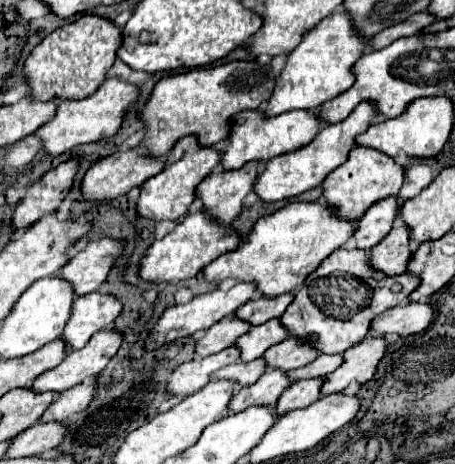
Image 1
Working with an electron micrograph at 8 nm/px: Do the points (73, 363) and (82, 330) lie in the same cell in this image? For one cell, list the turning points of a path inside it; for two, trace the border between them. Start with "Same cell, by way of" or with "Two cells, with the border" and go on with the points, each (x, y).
Two cells, with the border (68, 352), (83, 348), (94, 334), (112, 328)

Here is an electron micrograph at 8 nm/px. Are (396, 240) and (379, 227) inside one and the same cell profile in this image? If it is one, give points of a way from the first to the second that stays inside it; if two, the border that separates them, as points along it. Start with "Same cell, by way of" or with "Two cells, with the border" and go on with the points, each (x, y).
Two cells, with the border (369, 251), (374, 246), (377, 246), (378, 242), (381, 242), (382, 238), (386, 237), (386, 234), (390, 233), (393, 223), (398, 220)

